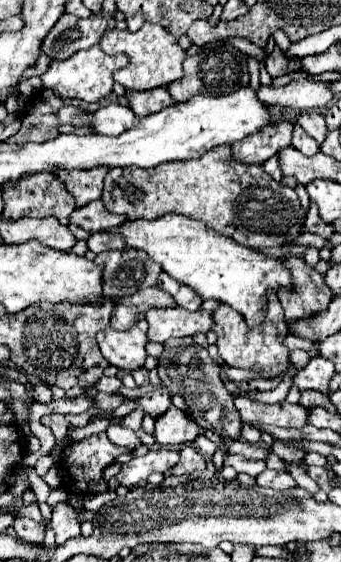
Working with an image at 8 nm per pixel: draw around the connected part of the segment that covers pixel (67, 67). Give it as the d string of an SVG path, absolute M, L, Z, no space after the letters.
M93 45L91 49L79 51L79 53L75 53L73 57L65 59L65 61L53 59L49 63L49 69L41 75L41 81L43 81L43 87L51 89L61 99L75 97L75 99L83 99L87 103L97 103L97 101L105 99L111 93L111 89L113 89L113 73L119 71L121 67L125 67L127 63L129 63L127 55L111 57L111 55L103 53L103 49L99 45Z

